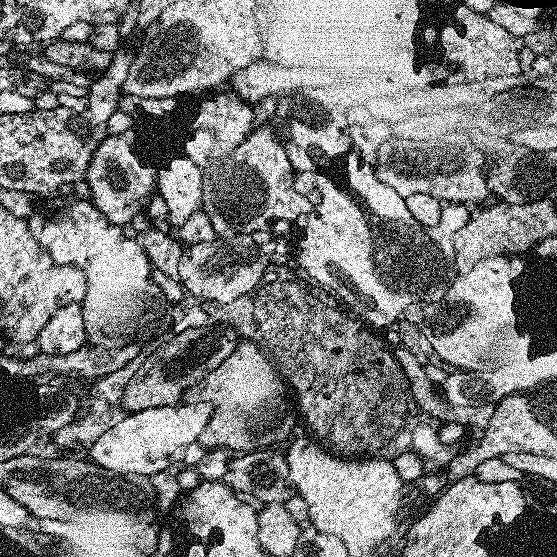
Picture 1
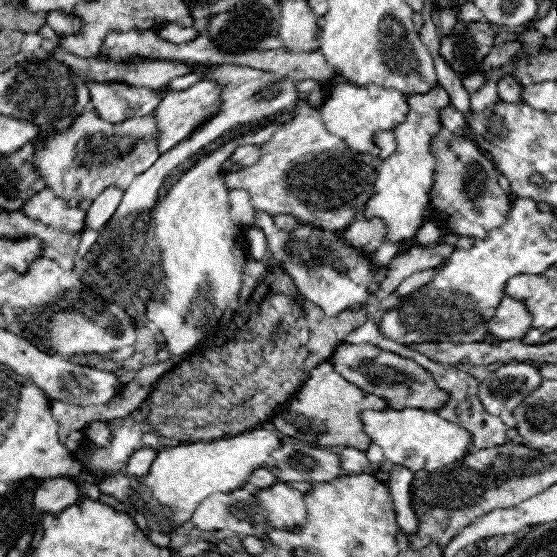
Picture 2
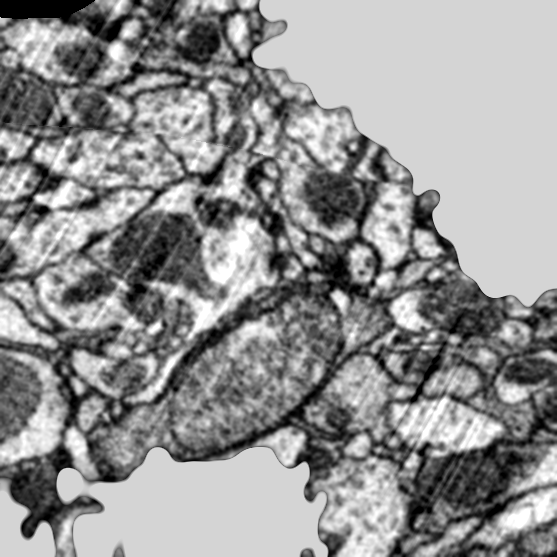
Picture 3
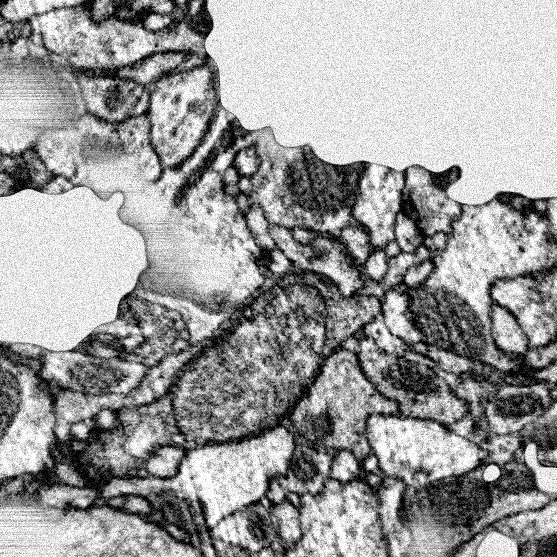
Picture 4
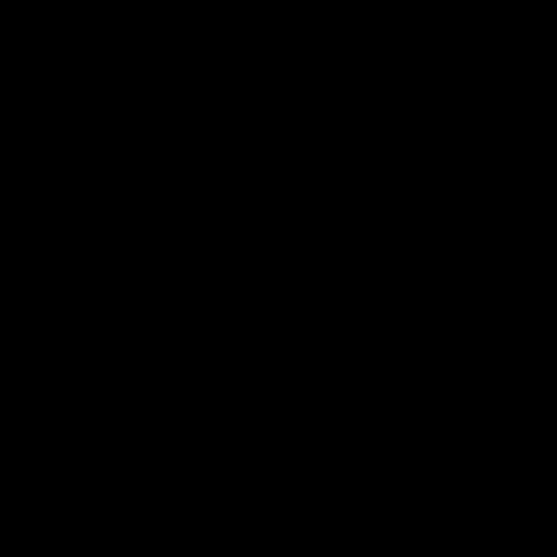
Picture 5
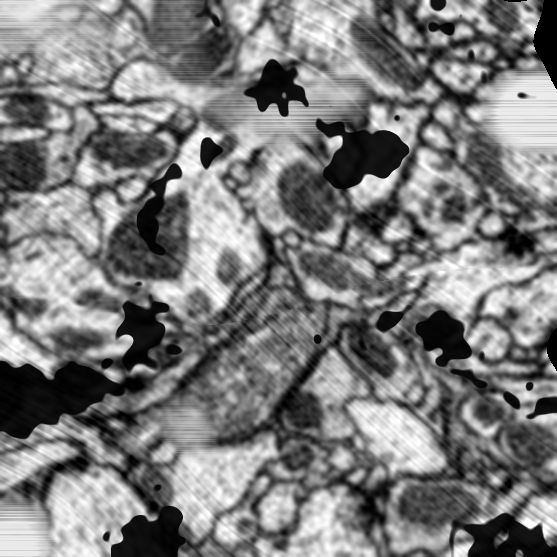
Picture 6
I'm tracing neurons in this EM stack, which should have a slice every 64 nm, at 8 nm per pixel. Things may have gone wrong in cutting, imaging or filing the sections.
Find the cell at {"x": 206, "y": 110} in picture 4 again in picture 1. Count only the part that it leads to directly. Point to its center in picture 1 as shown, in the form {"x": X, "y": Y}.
{"x": 367, "y": 132}

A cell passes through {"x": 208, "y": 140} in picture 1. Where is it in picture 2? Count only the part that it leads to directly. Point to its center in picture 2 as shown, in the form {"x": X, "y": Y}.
{"x": 387, "y": 141}

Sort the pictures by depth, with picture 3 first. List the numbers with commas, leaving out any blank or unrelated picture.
3, 4, 2, 1, 6

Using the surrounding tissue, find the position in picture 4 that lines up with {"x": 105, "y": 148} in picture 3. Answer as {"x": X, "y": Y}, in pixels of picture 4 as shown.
{"x": 97, "y": 141}

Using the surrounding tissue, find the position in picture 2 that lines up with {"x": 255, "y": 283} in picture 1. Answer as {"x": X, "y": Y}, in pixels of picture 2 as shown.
{"x": 300, "y": 297}

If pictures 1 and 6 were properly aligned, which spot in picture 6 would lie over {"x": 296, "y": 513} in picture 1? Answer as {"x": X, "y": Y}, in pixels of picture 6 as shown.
{"x": 262, "y": 489}

